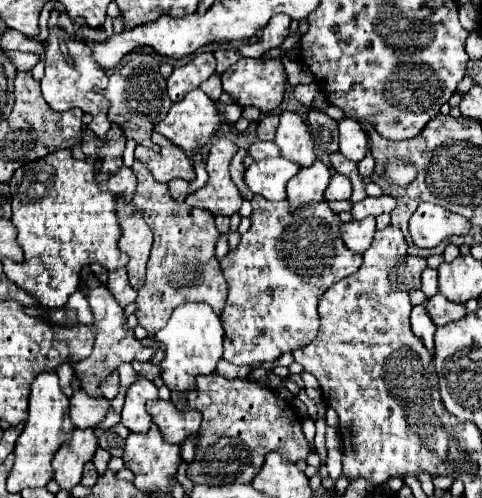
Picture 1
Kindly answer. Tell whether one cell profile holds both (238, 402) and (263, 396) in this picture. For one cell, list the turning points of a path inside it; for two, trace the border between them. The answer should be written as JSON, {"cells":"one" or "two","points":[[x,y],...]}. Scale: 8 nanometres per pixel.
{"cells":"one","points":[[251,396]]}

